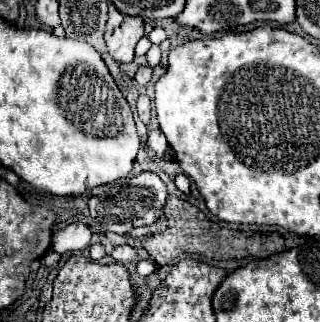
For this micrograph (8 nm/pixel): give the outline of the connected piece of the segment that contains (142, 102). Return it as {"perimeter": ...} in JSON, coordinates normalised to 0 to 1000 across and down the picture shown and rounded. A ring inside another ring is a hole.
{"perimeter":[[[434,295],[428,307],[428,351],[434,351],[434,370],[466,388],[466,363],[472,363],[472,332],[466,332],[466,301],[459,295]]]}

